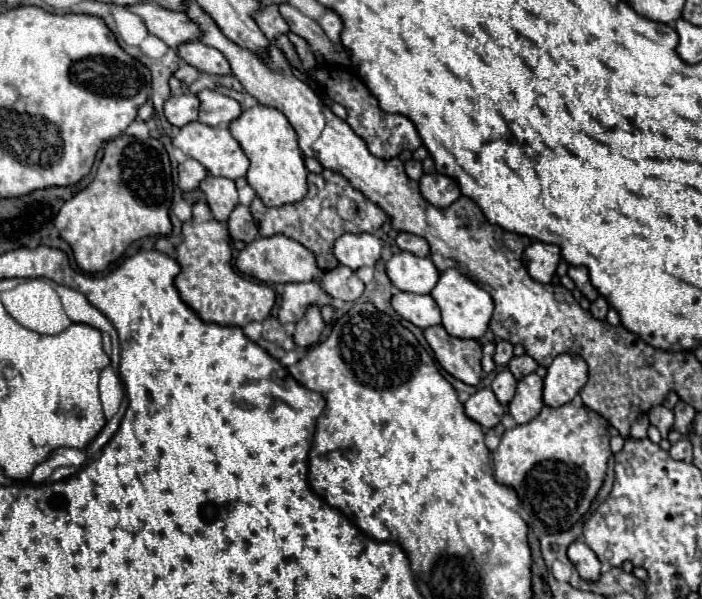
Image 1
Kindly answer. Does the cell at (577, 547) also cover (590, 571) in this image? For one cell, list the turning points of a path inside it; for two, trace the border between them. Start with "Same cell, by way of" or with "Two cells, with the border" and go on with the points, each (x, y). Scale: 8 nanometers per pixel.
Same cell, by way of (592, 566)

